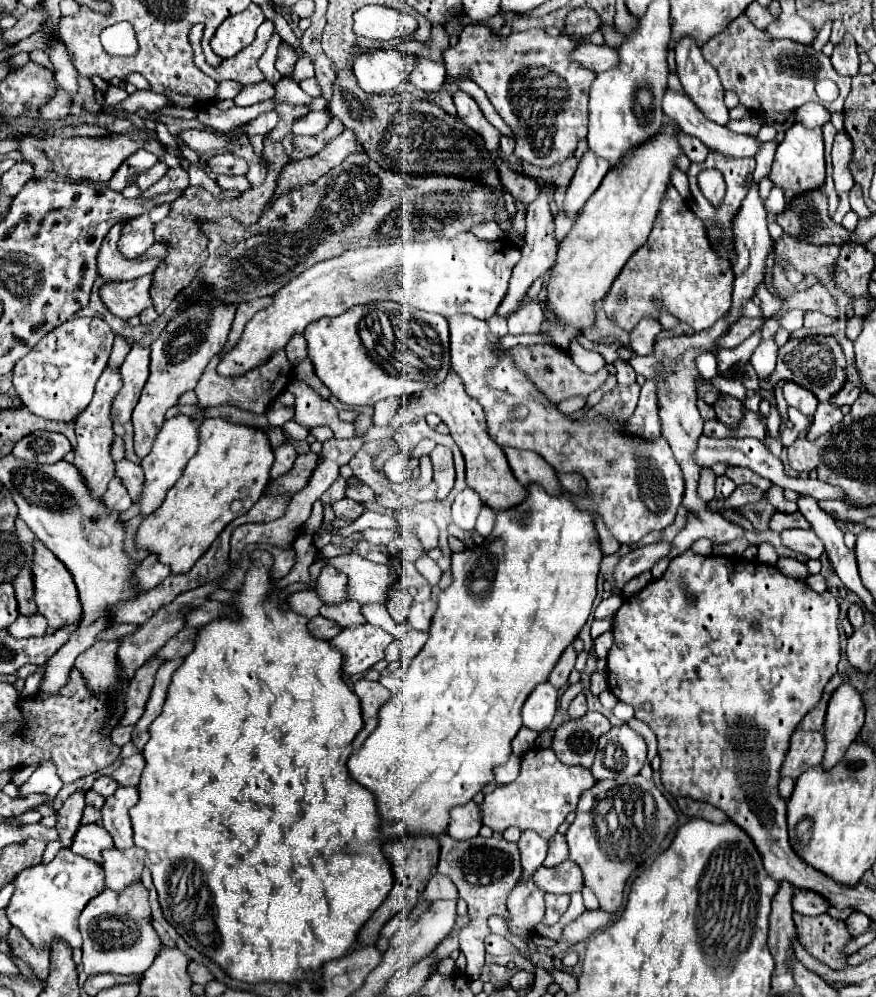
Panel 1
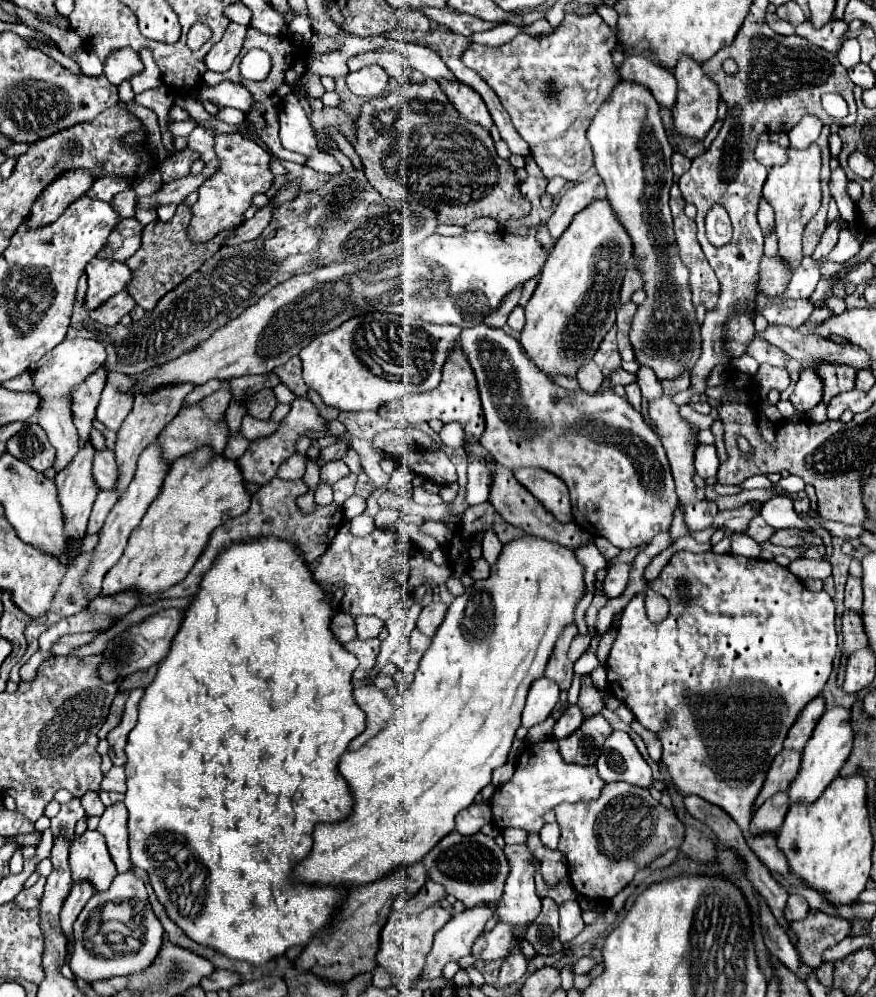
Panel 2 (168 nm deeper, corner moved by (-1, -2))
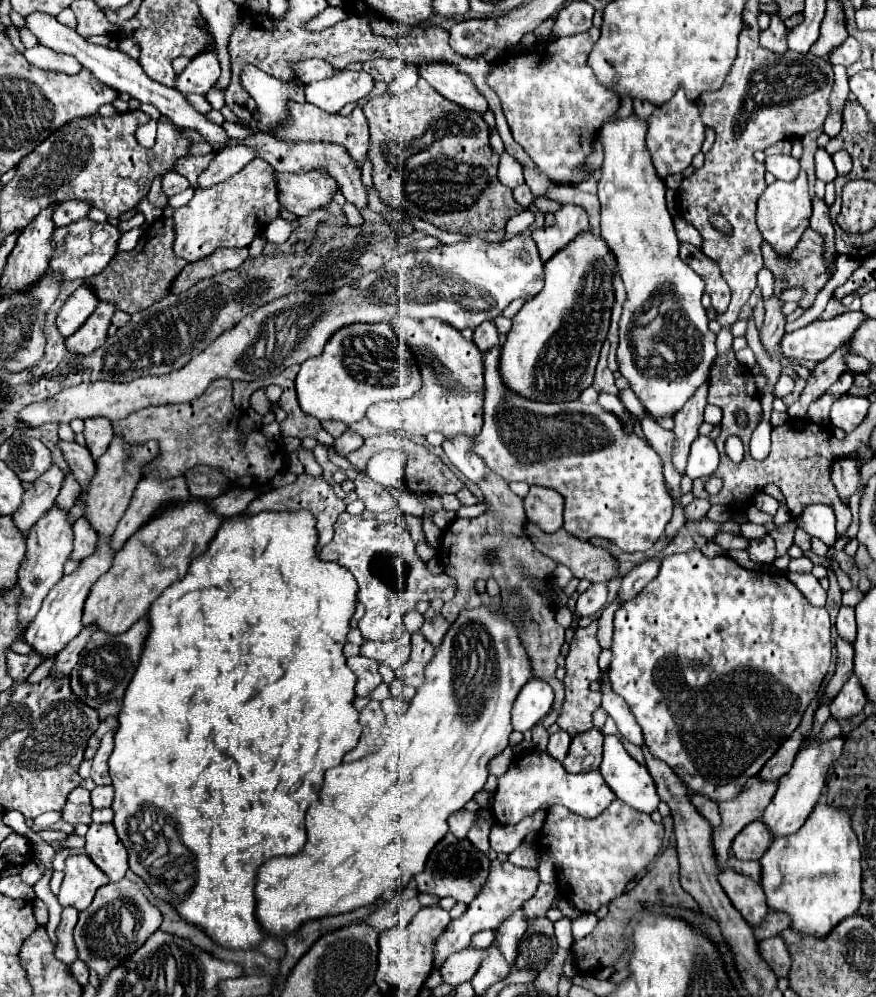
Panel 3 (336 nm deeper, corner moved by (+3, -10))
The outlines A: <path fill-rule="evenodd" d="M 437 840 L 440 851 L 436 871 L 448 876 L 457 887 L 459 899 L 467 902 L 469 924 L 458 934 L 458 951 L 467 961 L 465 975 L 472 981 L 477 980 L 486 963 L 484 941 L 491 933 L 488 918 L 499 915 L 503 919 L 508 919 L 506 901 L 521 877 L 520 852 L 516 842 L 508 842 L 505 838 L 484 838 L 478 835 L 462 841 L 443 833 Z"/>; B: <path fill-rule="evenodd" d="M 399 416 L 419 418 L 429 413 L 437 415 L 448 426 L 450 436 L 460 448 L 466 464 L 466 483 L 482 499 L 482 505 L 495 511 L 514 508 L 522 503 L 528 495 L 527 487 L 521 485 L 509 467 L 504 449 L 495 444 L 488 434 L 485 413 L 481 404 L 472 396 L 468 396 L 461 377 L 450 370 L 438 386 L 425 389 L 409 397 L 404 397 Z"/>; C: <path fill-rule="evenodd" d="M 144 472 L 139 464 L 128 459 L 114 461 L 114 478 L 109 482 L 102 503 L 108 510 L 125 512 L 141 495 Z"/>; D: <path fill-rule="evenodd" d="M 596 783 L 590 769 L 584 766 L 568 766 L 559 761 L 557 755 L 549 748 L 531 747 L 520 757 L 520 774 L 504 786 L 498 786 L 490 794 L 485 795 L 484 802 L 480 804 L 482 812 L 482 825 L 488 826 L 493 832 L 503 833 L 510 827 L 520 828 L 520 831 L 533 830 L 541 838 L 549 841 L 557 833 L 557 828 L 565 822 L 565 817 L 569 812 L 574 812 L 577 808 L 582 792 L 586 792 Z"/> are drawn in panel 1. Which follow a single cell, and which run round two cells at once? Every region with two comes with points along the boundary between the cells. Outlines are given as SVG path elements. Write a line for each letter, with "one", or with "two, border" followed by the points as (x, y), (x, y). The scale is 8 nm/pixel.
A: one
B: one
C: two, border (114, 477), (116, 476), (121, 481), (126, 492), (134, 501)
D: one

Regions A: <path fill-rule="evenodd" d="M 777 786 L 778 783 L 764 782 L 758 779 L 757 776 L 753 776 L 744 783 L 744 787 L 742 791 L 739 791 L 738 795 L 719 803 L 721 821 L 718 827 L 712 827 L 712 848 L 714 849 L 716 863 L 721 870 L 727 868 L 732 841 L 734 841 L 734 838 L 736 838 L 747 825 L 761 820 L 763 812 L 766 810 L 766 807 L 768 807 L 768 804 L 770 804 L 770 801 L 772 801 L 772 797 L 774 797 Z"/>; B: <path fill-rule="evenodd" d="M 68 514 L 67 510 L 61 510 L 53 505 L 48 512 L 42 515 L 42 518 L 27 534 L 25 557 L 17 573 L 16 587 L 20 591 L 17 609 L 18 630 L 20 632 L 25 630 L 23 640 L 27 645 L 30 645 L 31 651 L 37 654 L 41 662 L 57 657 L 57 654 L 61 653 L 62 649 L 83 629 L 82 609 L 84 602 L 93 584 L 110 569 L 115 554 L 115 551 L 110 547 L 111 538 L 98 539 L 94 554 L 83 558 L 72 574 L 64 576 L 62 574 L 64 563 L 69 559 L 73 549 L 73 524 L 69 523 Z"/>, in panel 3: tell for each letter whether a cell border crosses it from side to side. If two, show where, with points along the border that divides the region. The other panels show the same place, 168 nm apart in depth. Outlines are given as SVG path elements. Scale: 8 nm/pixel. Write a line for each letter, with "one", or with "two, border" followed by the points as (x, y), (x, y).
A: one
B: two, border (63, 575), (47, 592), (41, 605), (25, 627), (25, 630)

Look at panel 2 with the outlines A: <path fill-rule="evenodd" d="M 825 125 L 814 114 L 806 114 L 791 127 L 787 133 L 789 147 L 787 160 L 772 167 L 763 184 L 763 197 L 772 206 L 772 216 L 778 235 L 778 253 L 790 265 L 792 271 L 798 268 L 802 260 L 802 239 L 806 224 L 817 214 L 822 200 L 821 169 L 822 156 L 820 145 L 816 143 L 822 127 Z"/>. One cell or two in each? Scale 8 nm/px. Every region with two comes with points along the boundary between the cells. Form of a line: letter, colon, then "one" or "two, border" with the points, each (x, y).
A: two, border (815, 142), (813, 141), (806, 147), (799, 149), (793, 146), (789, 147)

